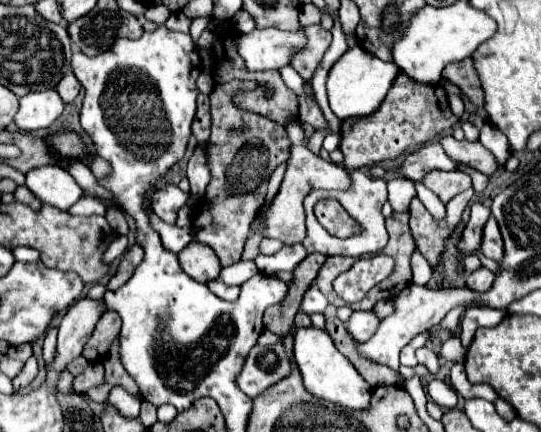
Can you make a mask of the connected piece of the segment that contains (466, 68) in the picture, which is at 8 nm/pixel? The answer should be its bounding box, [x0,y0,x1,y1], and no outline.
[443,59,483,107]

